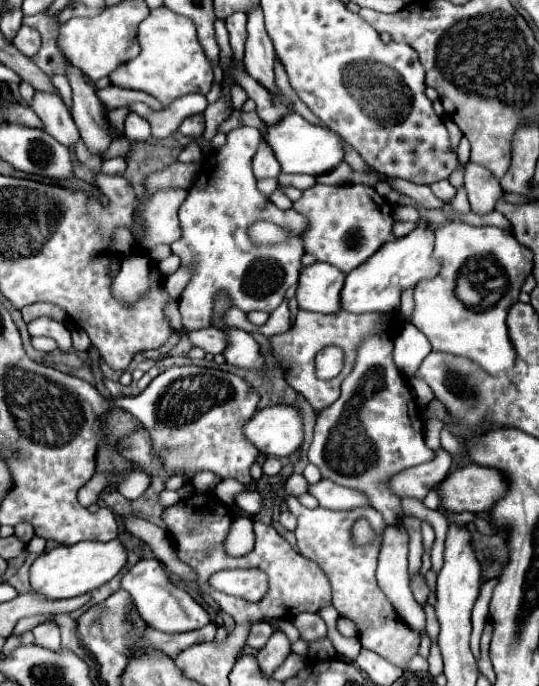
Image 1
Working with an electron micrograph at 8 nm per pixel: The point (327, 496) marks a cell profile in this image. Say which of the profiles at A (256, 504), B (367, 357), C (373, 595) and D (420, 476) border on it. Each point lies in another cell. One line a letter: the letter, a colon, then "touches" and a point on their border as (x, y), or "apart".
A: apart
B: touches (350, 488)
C: touches (343, 510)
D: apart

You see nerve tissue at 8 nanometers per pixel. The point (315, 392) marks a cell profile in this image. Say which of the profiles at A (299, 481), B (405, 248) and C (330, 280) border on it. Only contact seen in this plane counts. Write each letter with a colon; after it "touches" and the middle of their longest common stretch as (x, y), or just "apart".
A: apart
B: touches (359, 313)
C: touches (320, 312)

